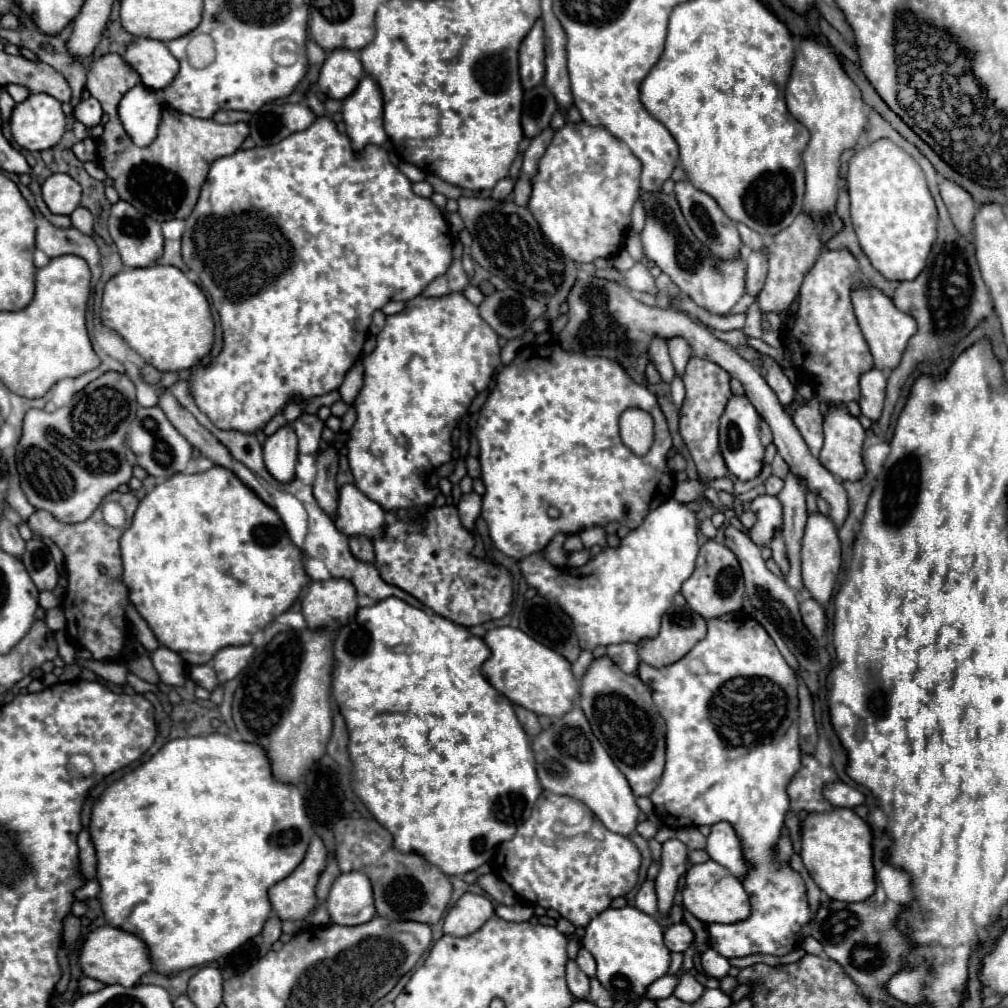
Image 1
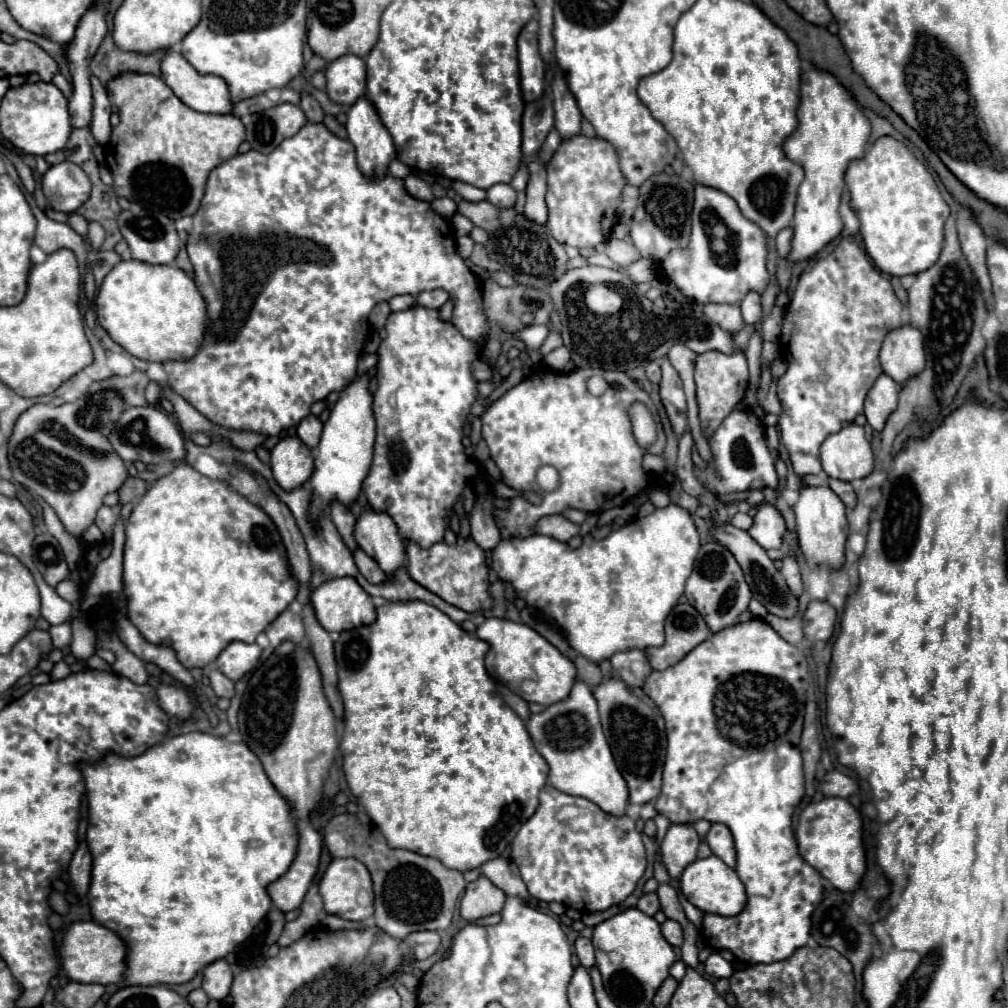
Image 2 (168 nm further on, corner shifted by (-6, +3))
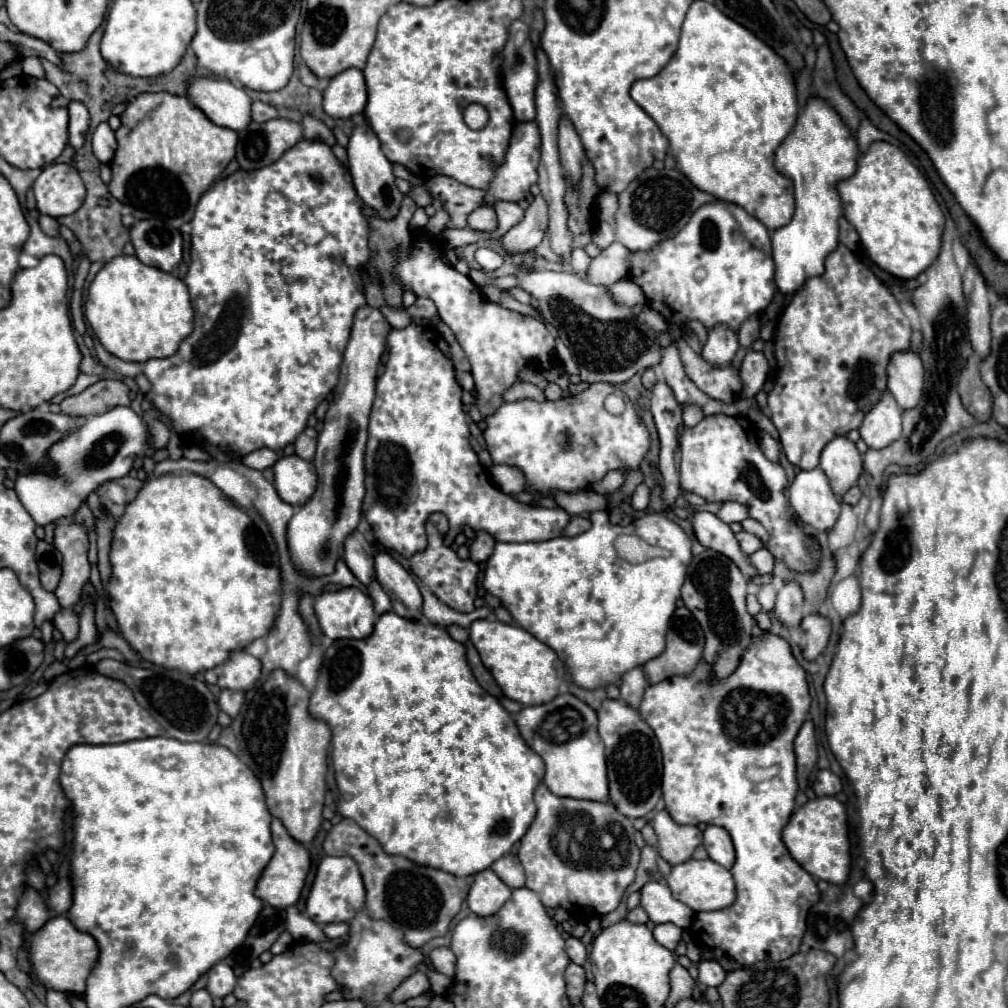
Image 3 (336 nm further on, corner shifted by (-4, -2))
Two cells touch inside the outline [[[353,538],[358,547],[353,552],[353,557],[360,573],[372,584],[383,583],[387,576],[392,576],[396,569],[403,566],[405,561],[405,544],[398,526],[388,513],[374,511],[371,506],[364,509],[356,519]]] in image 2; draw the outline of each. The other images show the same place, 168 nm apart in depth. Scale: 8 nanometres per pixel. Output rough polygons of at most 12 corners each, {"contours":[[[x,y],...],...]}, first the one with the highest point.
{"contours":[[[364,509],[353,538],[392,576],[405,544],[388,513]],[[357,547],[353,557],[360,573],[372,584],[387,579],[378,562]]]}

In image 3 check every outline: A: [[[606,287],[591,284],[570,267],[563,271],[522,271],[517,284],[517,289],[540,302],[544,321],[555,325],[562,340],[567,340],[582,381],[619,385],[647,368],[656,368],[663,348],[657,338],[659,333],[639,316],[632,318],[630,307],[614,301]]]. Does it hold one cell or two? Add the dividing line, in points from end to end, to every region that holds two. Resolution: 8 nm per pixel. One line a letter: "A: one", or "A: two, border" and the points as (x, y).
A: one

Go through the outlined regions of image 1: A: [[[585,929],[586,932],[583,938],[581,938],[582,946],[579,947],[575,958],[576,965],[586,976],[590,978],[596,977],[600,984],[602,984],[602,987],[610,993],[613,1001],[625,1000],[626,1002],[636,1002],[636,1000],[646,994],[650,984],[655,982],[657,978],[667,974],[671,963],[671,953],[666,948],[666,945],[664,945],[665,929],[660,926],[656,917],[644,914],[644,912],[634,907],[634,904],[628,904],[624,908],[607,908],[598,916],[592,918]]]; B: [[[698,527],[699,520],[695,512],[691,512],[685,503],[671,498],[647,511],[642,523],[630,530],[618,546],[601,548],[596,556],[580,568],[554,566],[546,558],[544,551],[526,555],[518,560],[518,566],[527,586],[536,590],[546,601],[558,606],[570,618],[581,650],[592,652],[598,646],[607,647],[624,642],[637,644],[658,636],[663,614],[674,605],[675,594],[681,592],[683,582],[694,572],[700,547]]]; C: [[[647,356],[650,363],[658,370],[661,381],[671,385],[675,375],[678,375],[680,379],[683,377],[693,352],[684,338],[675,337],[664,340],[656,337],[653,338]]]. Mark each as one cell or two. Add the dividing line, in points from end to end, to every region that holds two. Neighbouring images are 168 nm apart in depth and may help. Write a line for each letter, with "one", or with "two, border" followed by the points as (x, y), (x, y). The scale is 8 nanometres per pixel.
A: two, border (582, 945), (595, 962), (595, 976)
B: one
C: two, border (667, 340), (667, 352), (675, 374)

